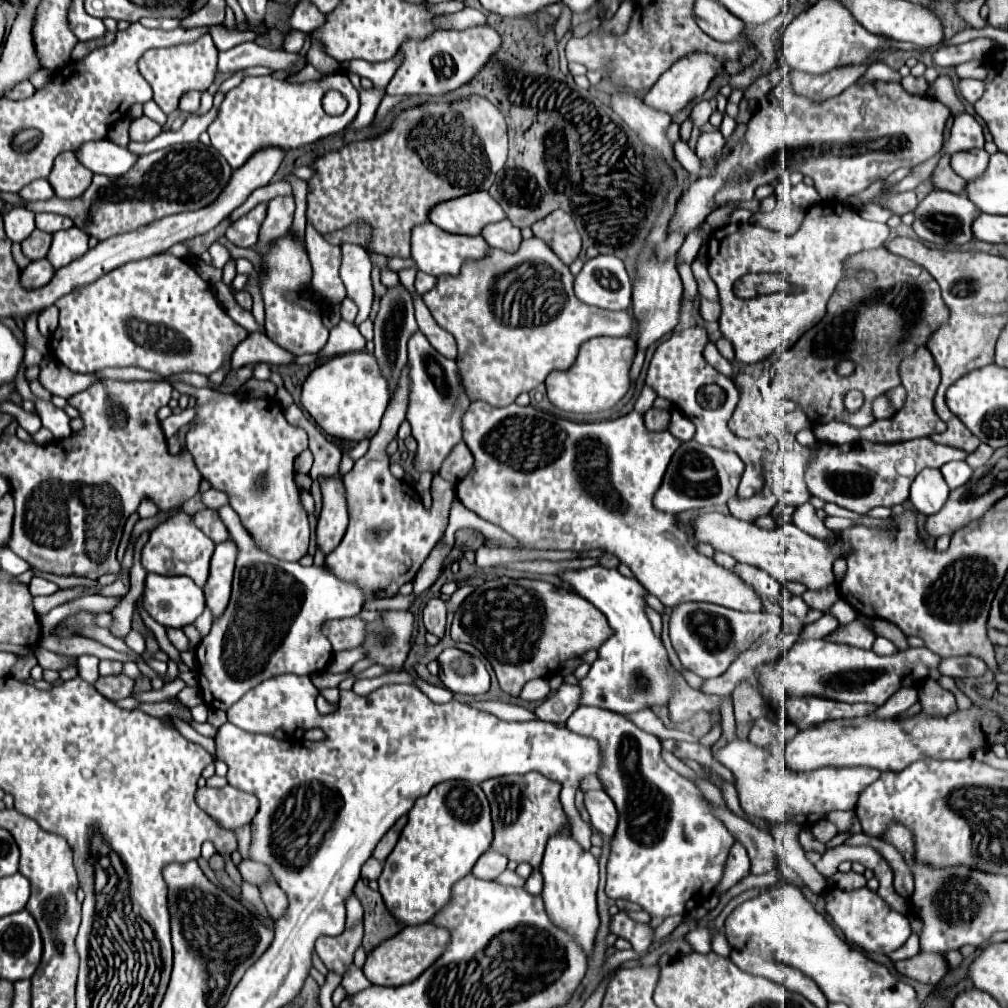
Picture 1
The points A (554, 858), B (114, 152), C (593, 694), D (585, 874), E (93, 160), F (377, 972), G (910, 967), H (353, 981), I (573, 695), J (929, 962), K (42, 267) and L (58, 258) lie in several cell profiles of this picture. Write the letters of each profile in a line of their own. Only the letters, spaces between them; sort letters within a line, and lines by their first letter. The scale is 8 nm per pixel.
A D
B E
C
F
G J
H
I
K
L

